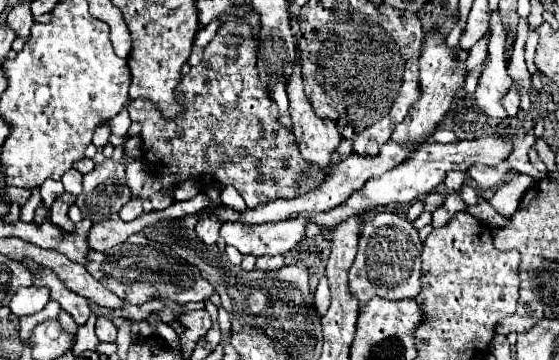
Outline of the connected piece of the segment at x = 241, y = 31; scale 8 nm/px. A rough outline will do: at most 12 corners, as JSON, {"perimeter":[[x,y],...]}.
{"perimeter":[[227,19],[177,85],[185,113],[145,99],[143,165],[173,197],[211,175],[247,207],[311,191],[261,85],[253,33]]}

